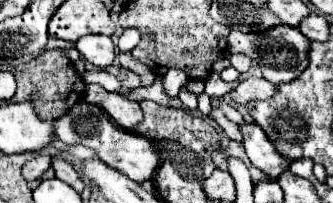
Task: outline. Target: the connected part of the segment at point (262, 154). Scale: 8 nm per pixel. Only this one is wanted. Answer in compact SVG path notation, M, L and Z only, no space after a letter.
M244 121L244 123L238 125L238 129L244 135L242 143L244 143L246 155L252 161L252 165L266 171L270 179L278 179L280 173L288 167L288 161L278 155L276 147L268 141L262 127L256 125L256 123L246 123Z

